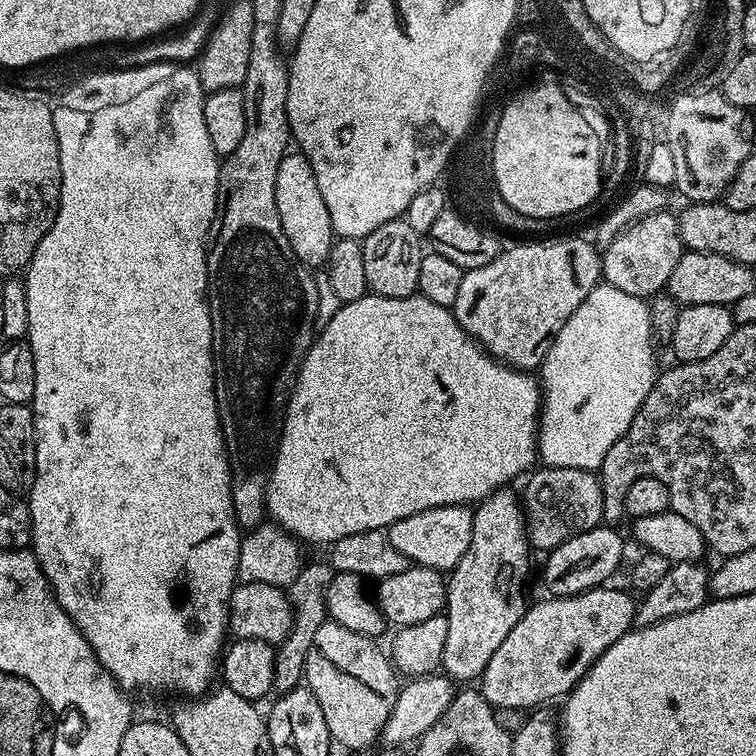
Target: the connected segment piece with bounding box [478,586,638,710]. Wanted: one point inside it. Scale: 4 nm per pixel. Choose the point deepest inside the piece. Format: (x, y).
(557, 640)

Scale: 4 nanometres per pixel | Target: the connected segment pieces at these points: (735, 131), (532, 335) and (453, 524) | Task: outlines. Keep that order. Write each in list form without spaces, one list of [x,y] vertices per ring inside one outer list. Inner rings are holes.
[[[720,90],[686,93],[676,96],[672,102],[666,142],[674,153],[675,191],[680,191],[688,202],[706,204],[719,201],[734,174],[738,174],[738,166],[753,155],[752,120],[748,117],[751,115],[731,104]]]
[[[580,236],[574,237],[573,240],[546,239],[550,238],[541,239],[544,240],[541,244],[516,244],[513,248],[505,247],[494,258],[494,262],[486,262],[486,266],[467,269],[462,278],[462,287],[458,290],[458,298],[452,303],[452,315],[460,323],[464,333],[467,336],[471,336],[494,359],[502,364],[507,364],[510,368],[519,368],[521,370],[539,369],[540,365],[544,363],[546,354],[552,345],[552,339],[556,337],[558,330],[562,330],[562,326],[566,326],[570,314],[574,314],[574,310],[578,310],[578,306],[582,306],[582,302],[586,302],[590,290],[594,290],[596,285],[601,283],[602,280],[602,256],[591,239],[583,240]]]
[[[462,504],[438,506],[430,510],[422,510],[418,514],[410,514],[410,518],[402,518],[394,522],[386,530],[390,538],[390,546],[398,550],[398,554],[406,554],[413,565],[421,568],[433,568],[448,574],[462,562],[462,554],[470,546],[472,537],[471,507]]]

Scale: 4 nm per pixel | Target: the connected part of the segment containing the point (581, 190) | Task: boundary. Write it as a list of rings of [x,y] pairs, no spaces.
[[[534,86],[526,94],[521,94],[520,100],[508,100],[498,113],[496,120],[497,132],[494,134],[492,144],[492,168],[496,188],[500,191],[502,198],[514,208],[519,214],[526,214],[530,218],[546,219],[555,221],[556,216],[568,216],[571,212],[580,212],[600,192],[600,180],[602,184],[602,172],[600,176],[600,148],[596,145],[596,134],[588,128],[584,120],[580,120],[581,113],[574,110],[569,98],[560,86]]]

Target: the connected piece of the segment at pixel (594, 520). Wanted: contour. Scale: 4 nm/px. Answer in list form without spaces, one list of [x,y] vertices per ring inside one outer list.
[[[540,466],[527,477],[527,480],[528,485],[525,486],[524,492],[522,491],[522,503],[524,524],[528,527],[528,543],[533,549],[551,550],[562,542],[574,538],[574,534],[582,534],[591,528],[601,527],[604,520],[602,510],[604,488],[595,471]]]

